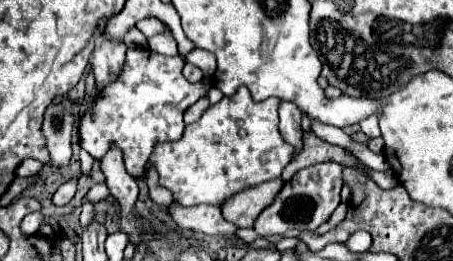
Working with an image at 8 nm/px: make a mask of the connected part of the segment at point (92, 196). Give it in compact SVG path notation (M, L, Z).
M105 182L100 184L94 184L92 188L90 188L90 192L85 195L86 200L90 200L90 202L96 204L102 200L106 200L109 195L109 189Z

